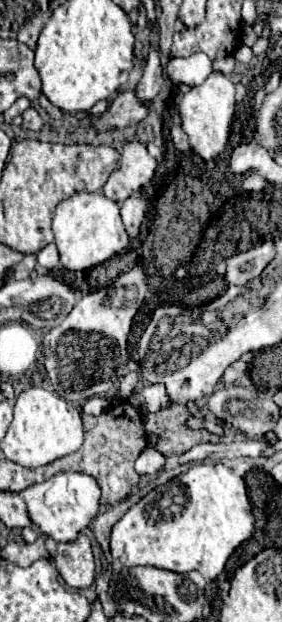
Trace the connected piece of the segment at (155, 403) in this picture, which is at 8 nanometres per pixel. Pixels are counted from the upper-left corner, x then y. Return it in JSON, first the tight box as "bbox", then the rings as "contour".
{"bbox":[127,385,167,413],"contour":[[[147,385],[147,387],[141,387],[137,391],[131,393],[131,397],[127,399],[133,407],[137,409],[147,409],[151,413],[167,407],[167,393],[165,393],[165,387],[163,385]]]}

